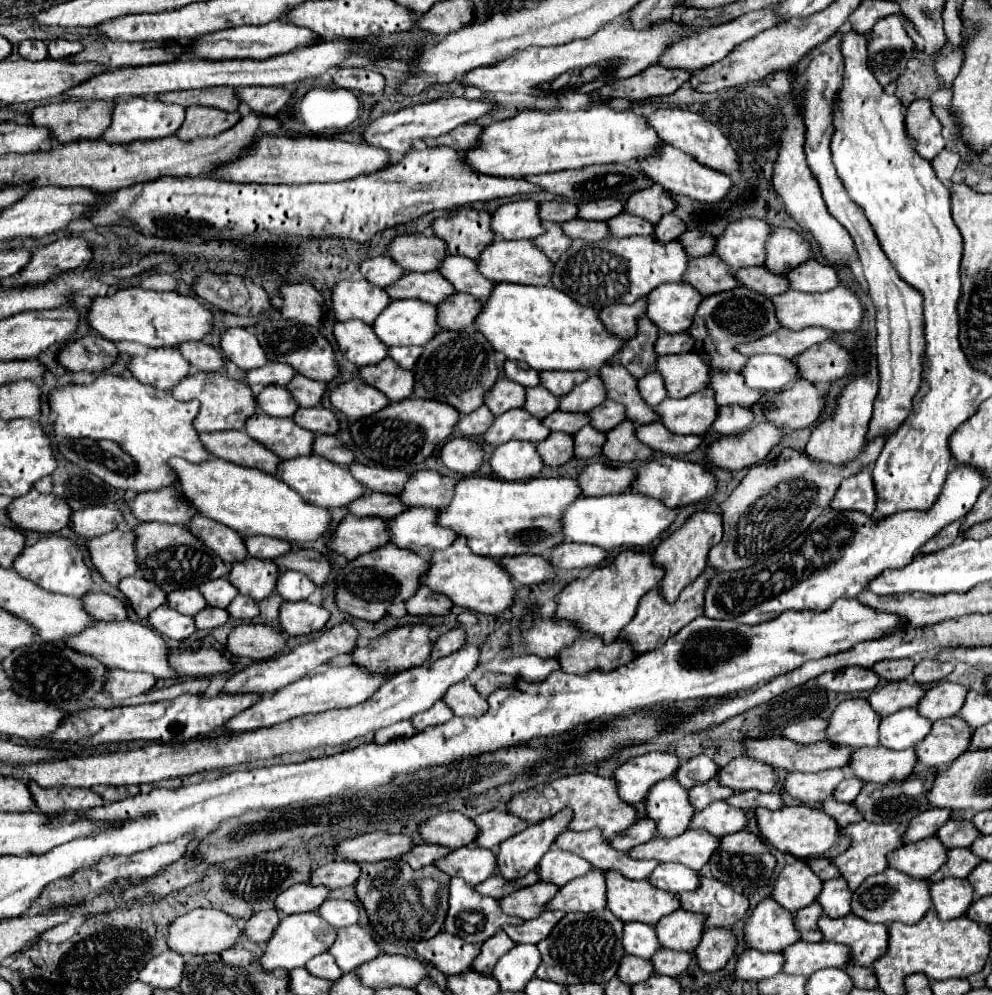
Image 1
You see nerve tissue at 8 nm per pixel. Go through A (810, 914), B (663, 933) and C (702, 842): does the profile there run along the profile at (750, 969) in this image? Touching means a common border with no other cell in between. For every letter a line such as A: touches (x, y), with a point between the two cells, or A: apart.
A: apart
B: apart
C: apart

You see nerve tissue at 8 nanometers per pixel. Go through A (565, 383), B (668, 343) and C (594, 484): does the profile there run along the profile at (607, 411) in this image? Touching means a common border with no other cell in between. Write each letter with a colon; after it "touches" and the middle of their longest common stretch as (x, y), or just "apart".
A: apart
B: apart
C: apart

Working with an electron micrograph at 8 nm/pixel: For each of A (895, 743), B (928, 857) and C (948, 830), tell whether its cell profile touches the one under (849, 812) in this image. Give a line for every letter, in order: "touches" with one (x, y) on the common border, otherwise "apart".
A: apart
B: apart
C: apart

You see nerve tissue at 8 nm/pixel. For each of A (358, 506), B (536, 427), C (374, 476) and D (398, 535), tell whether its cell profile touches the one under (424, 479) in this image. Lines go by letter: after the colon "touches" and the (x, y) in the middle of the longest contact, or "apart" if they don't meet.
A: touches (401, 501)
B: apart
C: touches (403, 485)
D: touches (422, 506)

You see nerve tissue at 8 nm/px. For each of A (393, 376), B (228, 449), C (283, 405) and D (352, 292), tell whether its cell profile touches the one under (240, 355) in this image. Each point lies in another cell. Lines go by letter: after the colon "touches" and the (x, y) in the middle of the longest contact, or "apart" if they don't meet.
A: apart
B: apart
C: apart
D: apart

